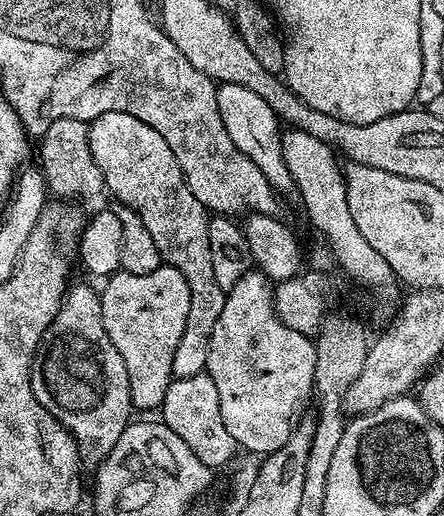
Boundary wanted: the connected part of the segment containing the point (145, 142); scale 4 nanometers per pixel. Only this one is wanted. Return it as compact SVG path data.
M106 110L96 121L90 122L87 130L89 147L93 151L93 159L103 172L103 184L106 192L116 197L120 206L130 206L133 212L141 217L146 230L153 235L162 260L166 264L177 267L181 275L185 275L185 283L189 283L189 319L185 319L185 332L181 335L181 343L177 343L177 352L173 355L173 374L175 377L188 377L204 372L209 359L209 339L213 335L213 326L221 316L221 307L225 307L227 298L225 290L217 287L217 278L213 276L213 259L209 259L209 220L208 210L189 191L185 175L173 155L169 151L169 143L149 127L149 123L141 123L133 115L125 115L121 111Z

